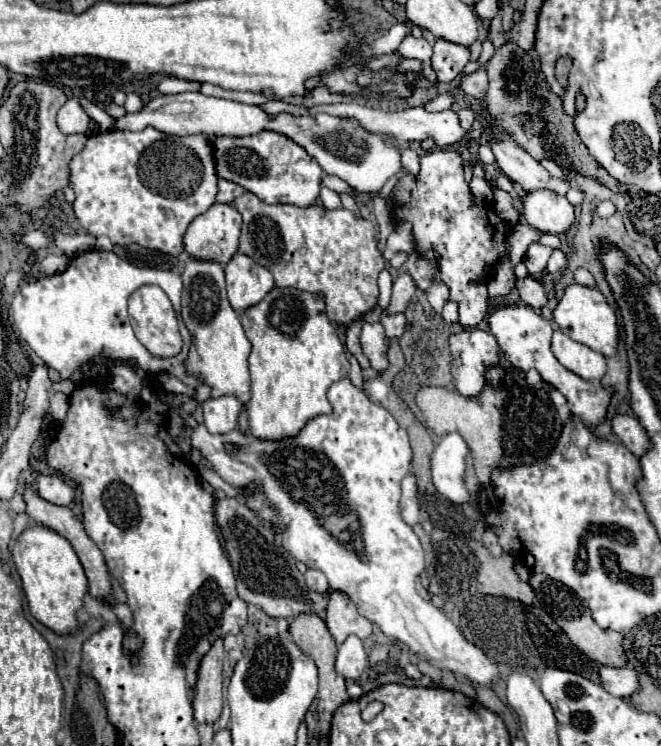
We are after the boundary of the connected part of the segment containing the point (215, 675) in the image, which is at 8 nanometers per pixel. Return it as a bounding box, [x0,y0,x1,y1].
[193,639,223,723]

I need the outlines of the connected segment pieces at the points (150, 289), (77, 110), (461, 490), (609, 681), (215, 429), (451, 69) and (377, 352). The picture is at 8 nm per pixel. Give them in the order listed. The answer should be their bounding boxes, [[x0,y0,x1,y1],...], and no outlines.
[[129,285,183,357],[57,99,89,135],[431,433,477,505],[599,667,641,699],[201,395,243,435],[431,39,469,83],[361,323,389,373]]

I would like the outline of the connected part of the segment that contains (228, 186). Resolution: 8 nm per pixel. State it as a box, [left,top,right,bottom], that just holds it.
[217,179,245,203]

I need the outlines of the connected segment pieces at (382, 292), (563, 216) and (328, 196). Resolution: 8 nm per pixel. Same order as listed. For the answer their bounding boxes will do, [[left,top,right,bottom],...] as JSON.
[[377,269,393,309],[523,191,575,235],[319,187,343,209]]

